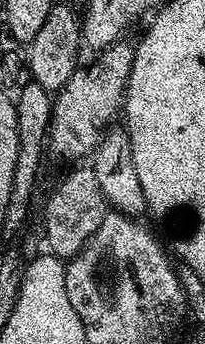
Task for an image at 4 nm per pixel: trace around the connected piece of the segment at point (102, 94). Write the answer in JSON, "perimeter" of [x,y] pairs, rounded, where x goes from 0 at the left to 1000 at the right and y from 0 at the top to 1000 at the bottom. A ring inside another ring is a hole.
{"perimeter":[[[595,113],[488,145],[478,177],[444,180],[420,201],[380,195],[322,221],[312,253],[273,262],[229,401],[229,433],[254,453],[263,445],[278,456],[429,459],[493,413],[502,381],[556,360],[551,337],[595,326],[659,151],[654,134],[620,122]]]}

